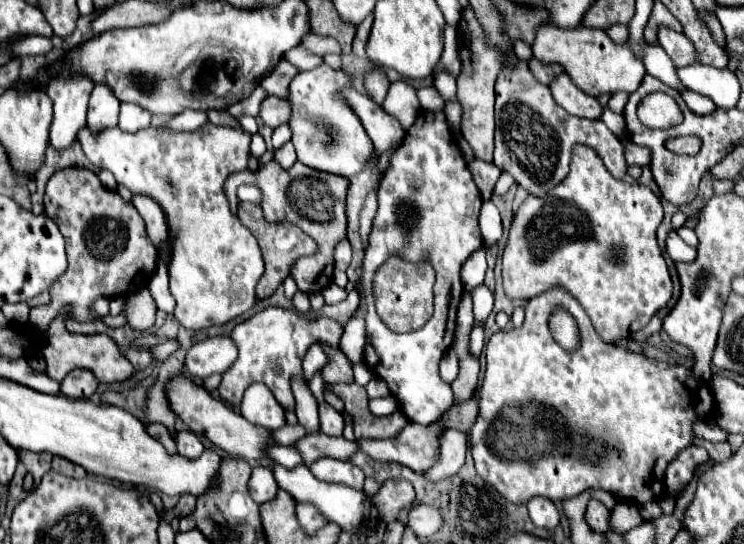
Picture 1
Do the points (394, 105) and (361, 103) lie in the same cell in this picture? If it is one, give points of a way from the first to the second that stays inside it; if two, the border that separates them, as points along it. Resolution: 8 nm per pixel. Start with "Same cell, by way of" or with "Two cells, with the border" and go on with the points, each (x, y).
Two cells, with the border (382, 106), (383, 109), (387, 111), (387, 113), (389, 113), (389, 115), (393, 115), (393, 117), (396, 117), (401, 122), (403, 129), (406, 130)

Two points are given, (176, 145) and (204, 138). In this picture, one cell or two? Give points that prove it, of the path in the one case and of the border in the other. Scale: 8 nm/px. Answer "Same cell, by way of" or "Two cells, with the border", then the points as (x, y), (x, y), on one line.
Same cell, by way of (204, 137)

